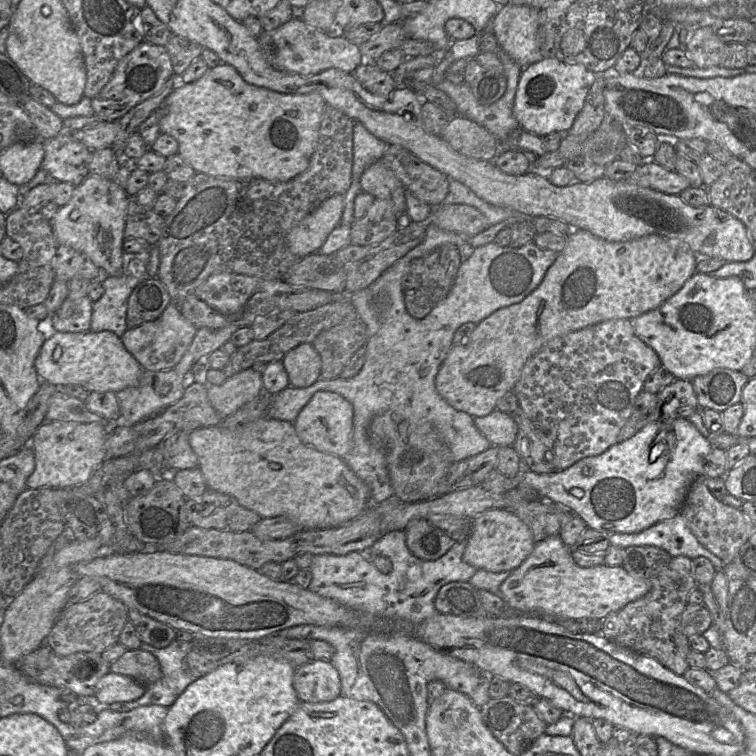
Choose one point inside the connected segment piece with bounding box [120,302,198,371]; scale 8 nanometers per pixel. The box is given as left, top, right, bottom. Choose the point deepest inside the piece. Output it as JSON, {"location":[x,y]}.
{"location":[158,345]}

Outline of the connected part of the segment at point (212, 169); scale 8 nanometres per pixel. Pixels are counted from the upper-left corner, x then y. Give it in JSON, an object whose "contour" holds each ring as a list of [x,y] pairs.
{"contour":[[[221,63],[216,67],[208,68],[206,73],[195,82],[187,84],[178,83],[164,100],[162,105],[162,117],[159,125],[161,133],[168,134],[177,140],[178,155],[180,155],[197,173],[228,179],[261,178],[271,182],[286,182],[307,169],[310,158],[318,142],[319,128],[325,105],[324,99],[318,93],[283,94],[248,84],[242,79],[233,66]]]}

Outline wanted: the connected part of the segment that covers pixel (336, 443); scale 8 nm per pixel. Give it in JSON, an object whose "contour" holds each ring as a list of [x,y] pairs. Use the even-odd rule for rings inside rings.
{"contour":[[[318,391],[299,412],[293,426],[303,445],[342,458],[353,447],[353,418],[353,406],[344,397],[330,391]]]}

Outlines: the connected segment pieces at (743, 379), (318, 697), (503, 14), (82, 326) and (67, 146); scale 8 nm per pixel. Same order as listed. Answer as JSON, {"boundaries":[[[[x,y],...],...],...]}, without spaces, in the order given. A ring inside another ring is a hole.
{"boundaries":[[[[717,368],[690,381],[699,409],[713,409],[721,413],[741,401],[742,390],[749,378],[741,371]]],[[[314,659],[296,668],[293,685],[299,702],[330,702],[341,695],[339,673],[327,660]]],[[[509,2],[490,22],[498,43],[522,68],[543,59],[538,41],[540,12],[532,6]]],[[[87,296],[78,299],[67,297],[61,307],[49,315],[53,328],[58,332],[90,331],[92,304]]],[[[64,130],[56,137],[43,141],[44,158],[41,168],[47,174],[48,179],[57,182],[69,182],[78,186],[90,173],[89,164],[92,158],[92,150],[77,140],[71,131]]]]}

